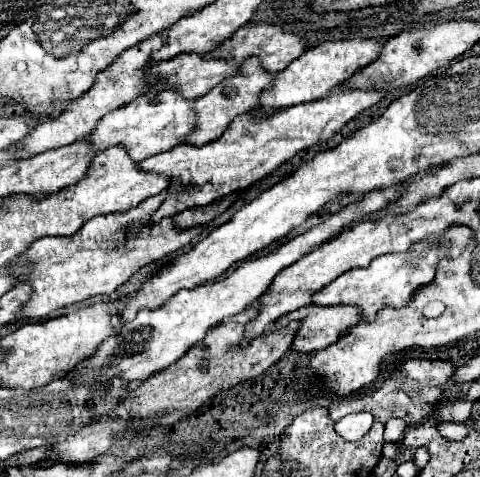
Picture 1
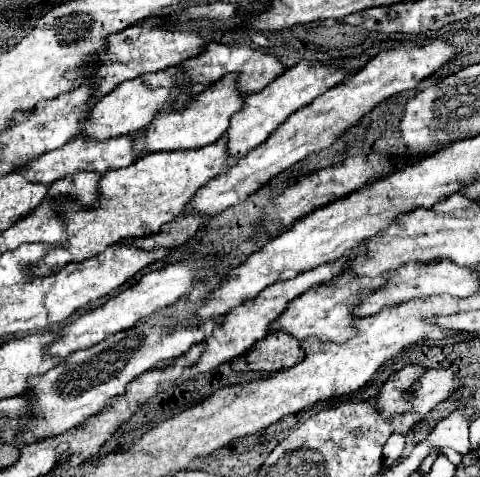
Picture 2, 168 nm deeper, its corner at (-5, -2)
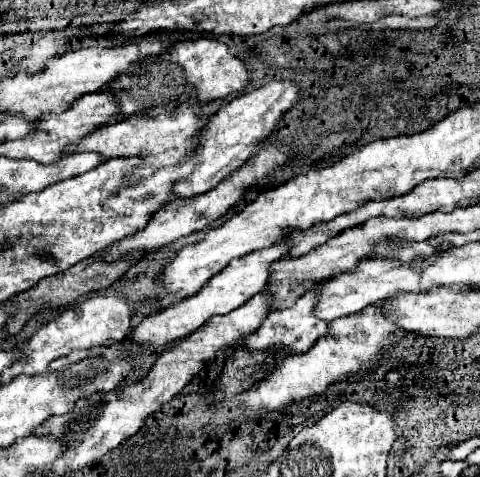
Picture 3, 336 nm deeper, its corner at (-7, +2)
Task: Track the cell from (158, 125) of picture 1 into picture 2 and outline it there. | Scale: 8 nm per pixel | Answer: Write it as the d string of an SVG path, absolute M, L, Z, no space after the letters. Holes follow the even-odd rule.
M118 136L118 138L110 138L104 142L96 142L96 140L86 140L86 138L74 138L70 140L70 144L54 150L54 152L46 152L46 156L38 156L38 160L34 160L34 164L26 164L26 168L16 168L14 172L24 174L30 182L40 182L40 184L52 184L54 180L60 180L68 174L74 172L106 172L112 168L122 168L128 166L130 162L134 162L136 158L144 156L144 154L134 154L132 146L130 146L132 138L130 136Z

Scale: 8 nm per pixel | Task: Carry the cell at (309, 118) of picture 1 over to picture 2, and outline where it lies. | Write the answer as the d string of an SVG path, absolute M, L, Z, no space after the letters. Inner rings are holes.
M218 138L210 146L198 150L154 152L134 160L134 164L126 168L108 170L100 178L100 200L92 208L78 206L78 202L74 202L70 196L62 196L66 204L72 204L72 208L64 210L62 214L70 236L62 244L62 248L54 248L54 252L48 252L42 264L30 264L30 272L34 272L34 276L46 276L46 272L56 272L58 268L62 268L62 264L70 264L70 260L86 260L90 256L98 256L108 246L124 238L150 236L158 232L162 224L174 220L184 212L200 186L204 186L214 176L226 172L230 166L232 156L226 150L226 138Z

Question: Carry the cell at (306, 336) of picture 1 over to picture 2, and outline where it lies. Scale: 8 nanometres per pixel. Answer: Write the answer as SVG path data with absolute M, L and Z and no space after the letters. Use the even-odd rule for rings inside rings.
M286 332L268 334L264 340L256 342L252 350L230 362L232 370L242 372L278 372L282 368L290 368L302 360L302 350L298 340L288 336Z

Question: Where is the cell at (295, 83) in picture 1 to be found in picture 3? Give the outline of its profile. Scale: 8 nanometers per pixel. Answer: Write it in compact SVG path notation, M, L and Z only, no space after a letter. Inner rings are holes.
M272 80L266 86L260 86L248 94L242 94L222 106L208 122L202 134L200 148L196 154L200 156L200 164L194 168L192 176L182 182L176 182L174 196L176 198L192 198L196 194L212 190L220 180L238 170L250 156L254 156L260 146L268 140L268 136L278 128L282 116L298 102L300 88L292 80Z

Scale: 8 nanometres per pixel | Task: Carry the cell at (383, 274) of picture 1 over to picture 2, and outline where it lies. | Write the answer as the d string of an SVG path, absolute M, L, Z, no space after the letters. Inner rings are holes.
M382 276L378 278L354 278L348 284L330 284L330 286L320 286L320 288L310 288L308 292L304 292L302 296L298 296L298 300L290 302L290 308L286 308L286 312L282 312L282 316L278 320L274 320L274 324L270 324L268 332L286 332L290 336L294 336L296 340L304 340L304 338L318 338L320 342L346 342L350 336L356 334L356 330L352 328L354 316L352 316L352 306L356 306L362 298L366 298L370 292L374 292L376 288L380 288L382 284Z

